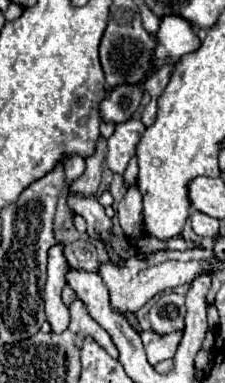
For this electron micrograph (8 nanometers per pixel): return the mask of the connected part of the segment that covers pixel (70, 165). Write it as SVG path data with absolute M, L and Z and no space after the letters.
M73 154L65 160L65 180L67 182L73 182L77 180L81 174L83 174L83 168L85 168L85 160L79 156L79 154Z

